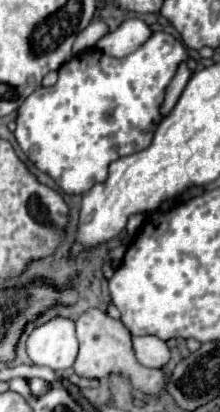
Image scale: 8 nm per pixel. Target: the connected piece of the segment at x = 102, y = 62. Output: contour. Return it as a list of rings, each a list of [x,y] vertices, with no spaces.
[[[154,32],[136,52],[114,58],[98,50],[88,50],[68,60],[58,72],[60,78],[50,88],[36,88],[18,108],[16,140],[30,162],[48,174],[66,194],[84,194],[108,176],[108,164],[120,156],[146,148],[152,140],[154,126],[160,122],[160,104],[164,90],[174,78],[178,66],[188,60],[186,48],[166,32]]]

